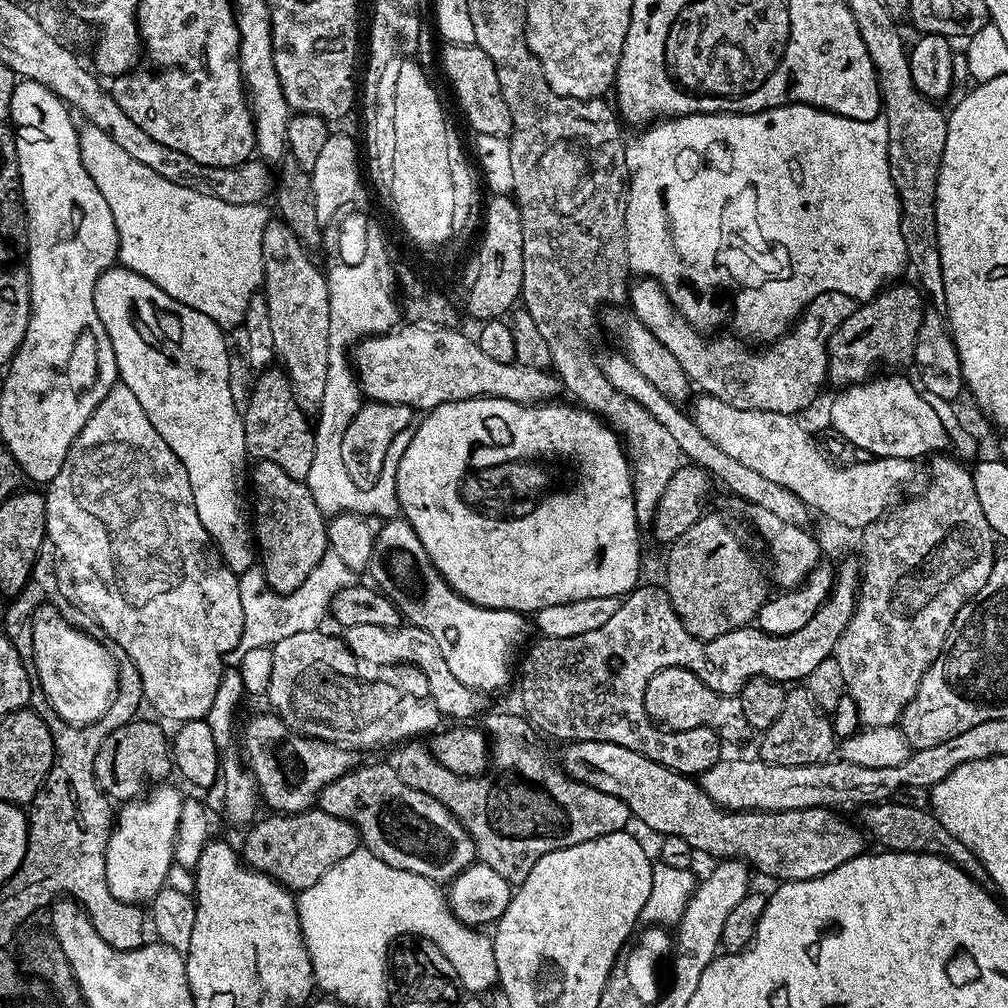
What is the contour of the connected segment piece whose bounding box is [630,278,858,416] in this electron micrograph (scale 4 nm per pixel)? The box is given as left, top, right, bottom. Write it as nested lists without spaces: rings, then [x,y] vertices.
[[[640,278],[637,281],[637,284],[635,281],[630,288],[630,311],[639,318],[642,326],[646,326],[646,330],[650,330],[650,334],[654,334],[654,338],[658,338],[658,342],[662,342],[662,346],[666,346],[666,350],[670,350],[670,354],[674,354],[674,358],[678,358],[678,366],[686,370],[689,381],[695,387],[697,384],[701,393],[718,398],[738,410],[770,410],[774,414],[787,416],[801,414],[800,412],[806,411],[815,402],[816,395],[820,392],[820,383],[822,385],[825,383],[828,373],[830,338],[834,330],[838,330],[838,326],[842,326],[842,322],[846,322],[846,318],[850,318],[850,314],[854,314],[858,306],[857,301],[850,299],[846,294],[834,292],[818,294],[804,307],[803,312],[796,317],[792,327],[783,336],[771,341],[767,347],[760,346],[757,347],[760,348],[757,352],[751,352],[750,349],[743,348],[740,345],[743,343],[732,334],[716,334],[713,335],[716,336],[713,340],[707,340],[704,337],[707,335],[701,329],[689,324],[688,319],[676,311],[658,281],[647,278]]]

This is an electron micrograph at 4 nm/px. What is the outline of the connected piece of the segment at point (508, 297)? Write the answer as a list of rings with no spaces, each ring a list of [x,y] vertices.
[[[496,194],[491,199],[489,204],[487,201],[482,212],[484,237],[481,238],[480,245],[477,246],[476,253],[473,254],[472,261],[468,264],[468,273],[464,276],[465,282],[468,283],[468,289],[464,292],[464,304],[476,322],[507,317],[517,307],[522,296],[522,218],[520,211],[511,195]]]

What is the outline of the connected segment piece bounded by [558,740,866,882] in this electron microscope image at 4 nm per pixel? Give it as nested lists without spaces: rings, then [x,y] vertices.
[[[576,741],[563,745],[564,753],[558,756],[558,763],[566,775],[582,782],[586,786],[594,786],[594,790],[602,790],[602,794],[614,794],[631,810],[633,817],[641,820],[652,832],[660,832],[661,837],[673,836],[686,838],[697,853],[705,852],[708,856],[716,856],[720,860],[743,860],[745,864],[756,868],[764,876],[773,876],[773,881],[809,880],[822,874],[830,874],[830,870],[838,870],[855,856],[865,855],[864,840],[866,836],[855,823],[843,820],[831,808],[799,808],[785,812],[728,812],[712,801],[703,788],[691,775],[683,771],[636,754],[623,746],[612,742]]]

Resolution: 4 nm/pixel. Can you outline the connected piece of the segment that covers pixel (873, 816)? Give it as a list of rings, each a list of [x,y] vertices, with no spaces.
[[[895,802],[883,804],[870,804],[859,809],[860,820],[858,824],[869,837],[872,836],[880,843],[881,849],[890,852],[921,852],[922,854],[934,854],[945,856],[954,866],[964,871],[965,877],[981,882],[988,880],[988,871],[982,866],[982,862],[965,846],[942,826],[940,817],[928,808],[914,810],[914,806],[902,806]]]

